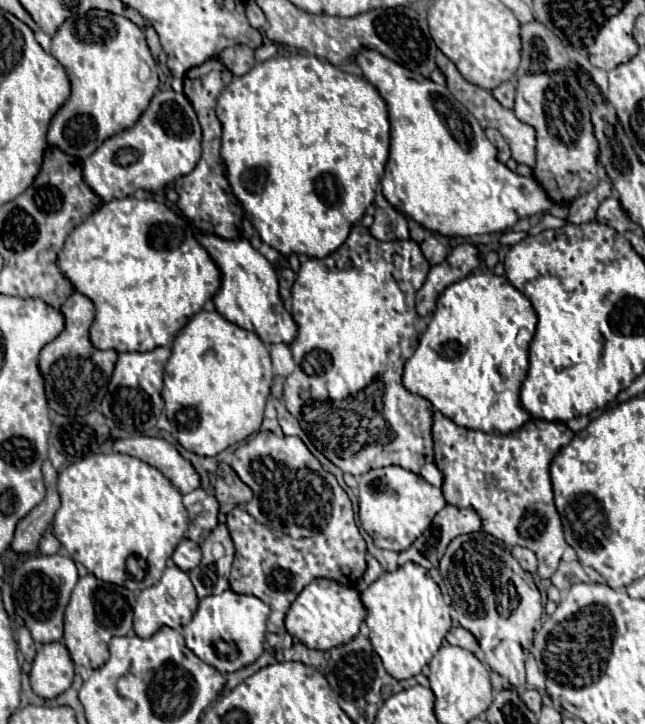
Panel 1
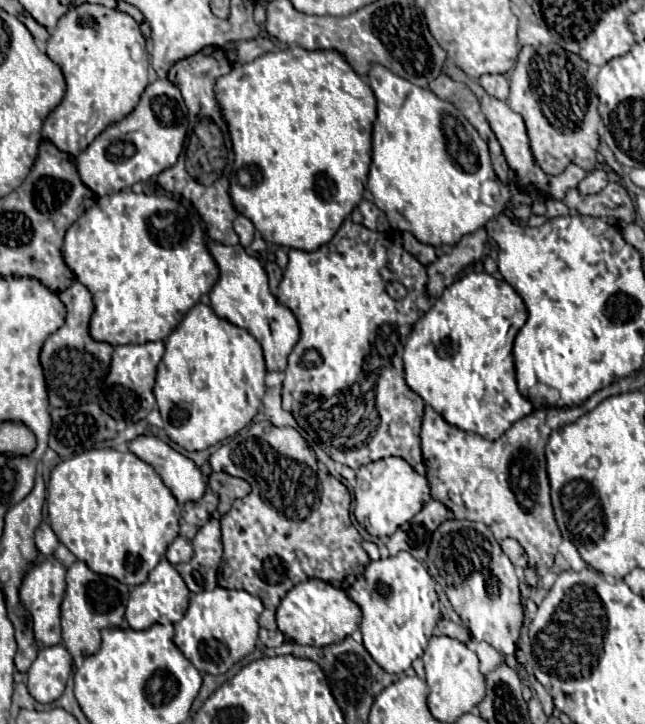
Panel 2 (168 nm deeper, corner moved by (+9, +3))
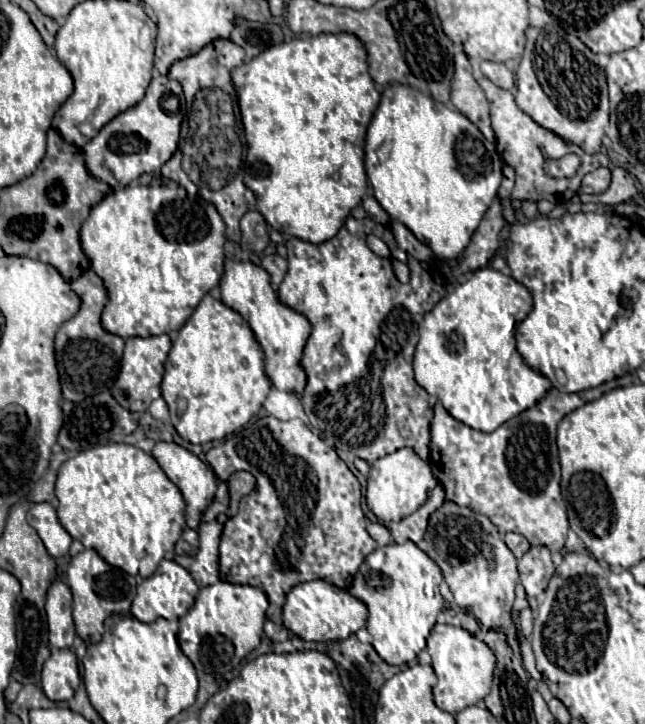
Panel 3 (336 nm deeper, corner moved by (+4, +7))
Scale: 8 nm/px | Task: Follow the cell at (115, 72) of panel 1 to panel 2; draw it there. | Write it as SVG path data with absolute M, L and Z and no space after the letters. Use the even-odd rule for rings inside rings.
M82 4L64 14L48 40L48 58L62 68L68 88L60 106L56 106L46 118L42 136L58 146L58 150L78 156L78 152L82 152L106 126L120 122L130 114L148 86L148 54L144 46L138 22L120 10L110 10L100 4Z

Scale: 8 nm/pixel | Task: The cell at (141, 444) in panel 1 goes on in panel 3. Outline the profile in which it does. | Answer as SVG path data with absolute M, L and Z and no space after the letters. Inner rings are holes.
M157 442L151 454L159 462L159 466L167 474L167 478L181 490L181 494L183 494L183 498L187 502L187 524L191 528L197 528L199 516L211 504L211 500L213 500L213 496L217 492L217 482L215 482L213 470L207 464L203 464L193 452L185 450L183 446L175 444L175 442Z

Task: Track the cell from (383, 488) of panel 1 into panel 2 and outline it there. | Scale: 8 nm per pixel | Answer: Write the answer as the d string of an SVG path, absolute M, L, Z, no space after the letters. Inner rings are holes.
M382 458L372 464L366 464L358 470L356 476L356 508L354 516L356 520L372 534L372 536L392 536L398 526L408 522L422 506L430 500L430 486L428 480L418 474L406 460L402 458Z

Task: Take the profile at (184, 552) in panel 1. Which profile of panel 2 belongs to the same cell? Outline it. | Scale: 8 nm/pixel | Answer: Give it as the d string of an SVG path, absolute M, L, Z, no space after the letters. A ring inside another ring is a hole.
M178 536L166 552L166 558L170 560L170 564L180 564L180 562L188 562L192 558L192 544L188 538Z

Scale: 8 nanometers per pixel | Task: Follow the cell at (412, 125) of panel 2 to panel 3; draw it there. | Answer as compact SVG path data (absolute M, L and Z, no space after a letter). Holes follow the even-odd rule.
M393 82L383 88L379 108L367 128L365 138L367 178L373 186L377 202L385 208L385 212L389 212L391 218L403 222L437 254L439 260L457 258L467 248L471 234L497 196L503 164L495 144L487 142L481 130L461 112L449 108L443 102L435 102L431 96L407 84Z

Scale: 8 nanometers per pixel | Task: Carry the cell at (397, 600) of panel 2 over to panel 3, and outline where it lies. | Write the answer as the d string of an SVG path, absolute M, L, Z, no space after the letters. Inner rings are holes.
M407 540L405 544L389 544L389 546L377 548L375 552L371 552L365 558L349 592L369 608L367 630L373 636L373 648L387 664L393 664L393 666L407 664L407 662L415 660L417 654L425 648L425 640L427 640L431 628L435 626L437 614L443 608L443 596L439 592L441 580L443 580L443 576L441 576L439 566L423 550L419 550L411 540Z

